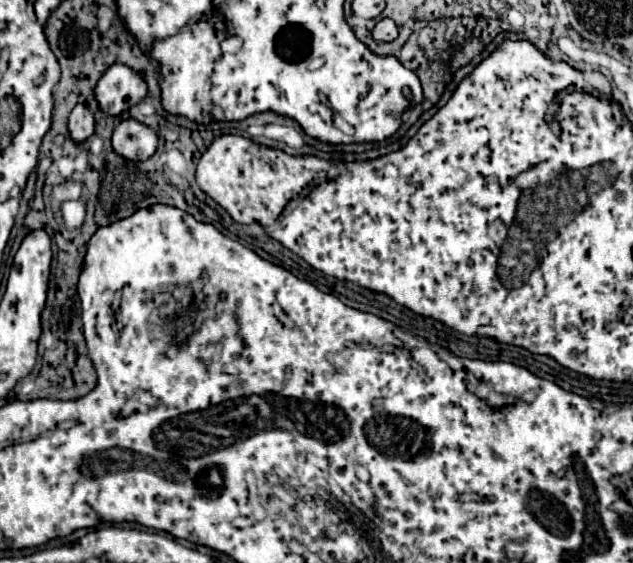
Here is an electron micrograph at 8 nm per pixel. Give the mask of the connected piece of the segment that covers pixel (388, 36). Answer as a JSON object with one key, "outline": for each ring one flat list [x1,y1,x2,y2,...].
{"outline":[[391,18,379,20,377,26,373,28,373,38,377,42,393,42,397,38,397,34,399,34,399,28]]}

